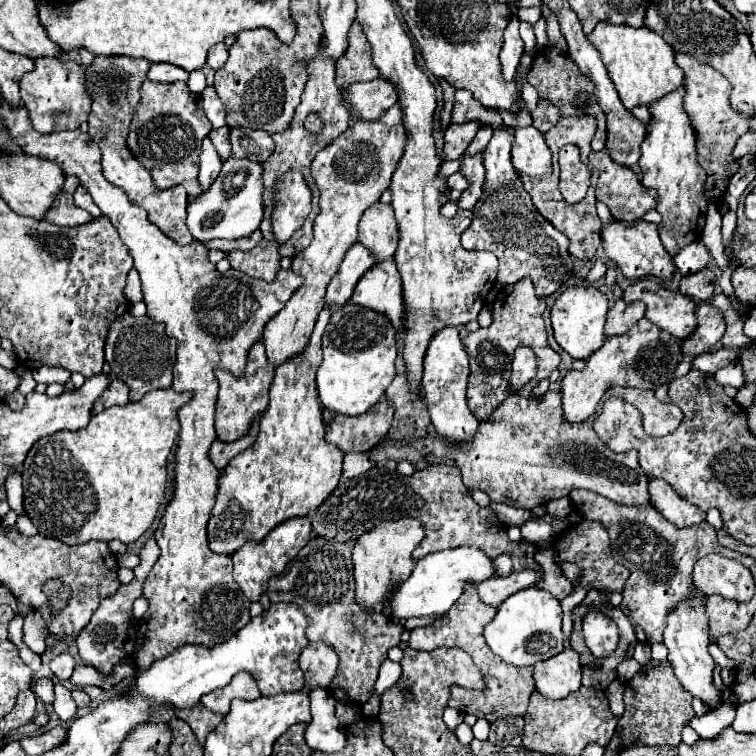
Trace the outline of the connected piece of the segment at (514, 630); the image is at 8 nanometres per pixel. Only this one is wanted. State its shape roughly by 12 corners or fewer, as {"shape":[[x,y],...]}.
{"shape":[[523,589],[483,629],[515,667],[563,651],[561,605]]}

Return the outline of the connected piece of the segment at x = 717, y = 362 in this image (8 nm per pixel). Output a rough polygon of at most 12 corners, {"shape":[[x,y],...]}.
{"shape":[[733,351],[705,353],[693,359],[691,369],[715,373],[735,361]]}

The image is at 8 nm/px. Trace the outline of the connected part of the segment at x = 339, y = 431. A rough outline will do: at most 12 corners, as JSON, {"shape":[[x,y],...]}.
{"shape":[[379,401],[359,417],[337,415],[325,441],[343,453],[369,451],[393,421]]}

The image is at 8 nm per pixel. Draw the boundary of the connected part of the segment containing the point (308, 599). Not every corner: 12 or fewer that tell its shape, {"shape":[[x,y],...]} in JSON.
{"shape":[[311,539],[271,603],[339,655],[329,689],[363,707],[405,629],[355,601],[351,543]]}

